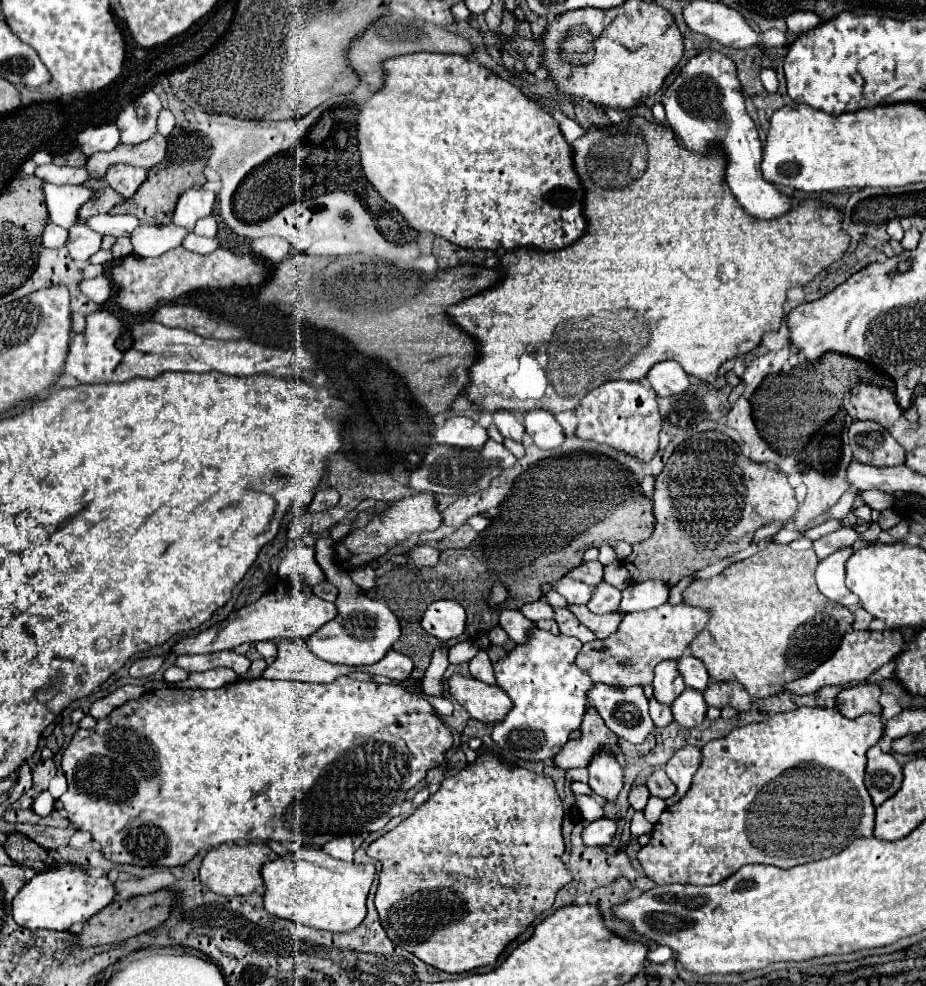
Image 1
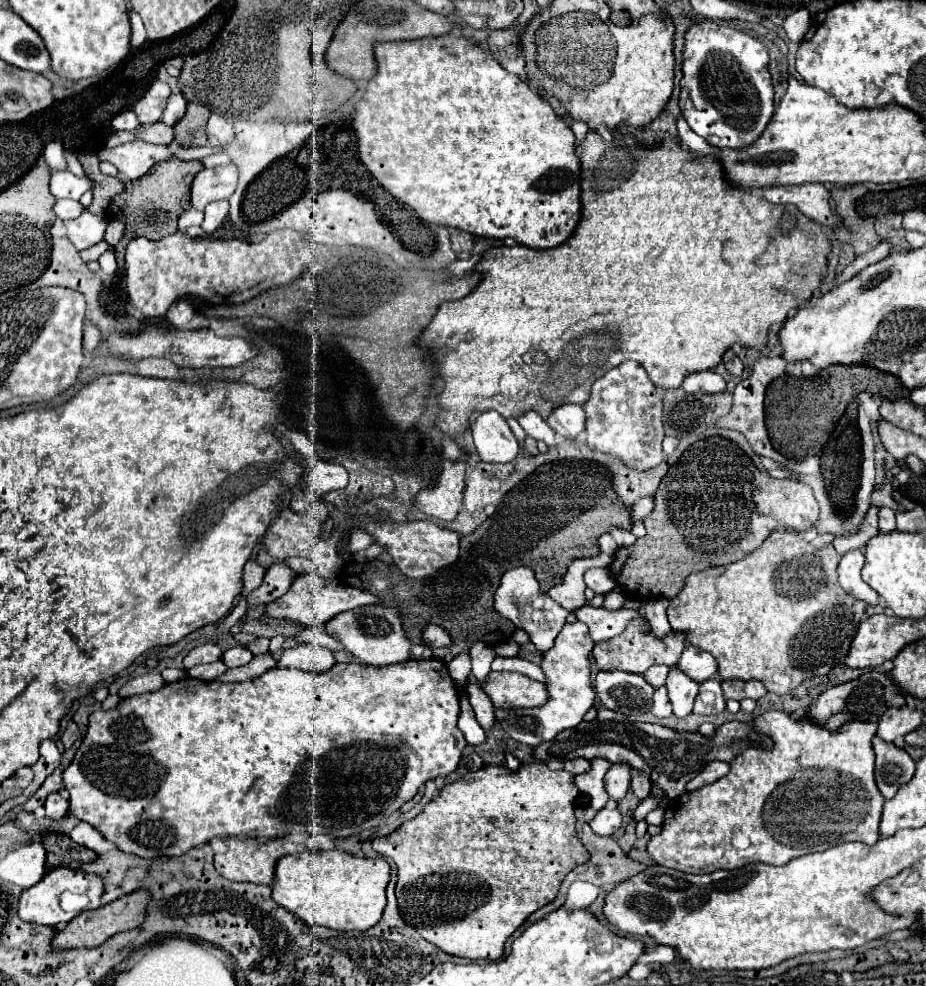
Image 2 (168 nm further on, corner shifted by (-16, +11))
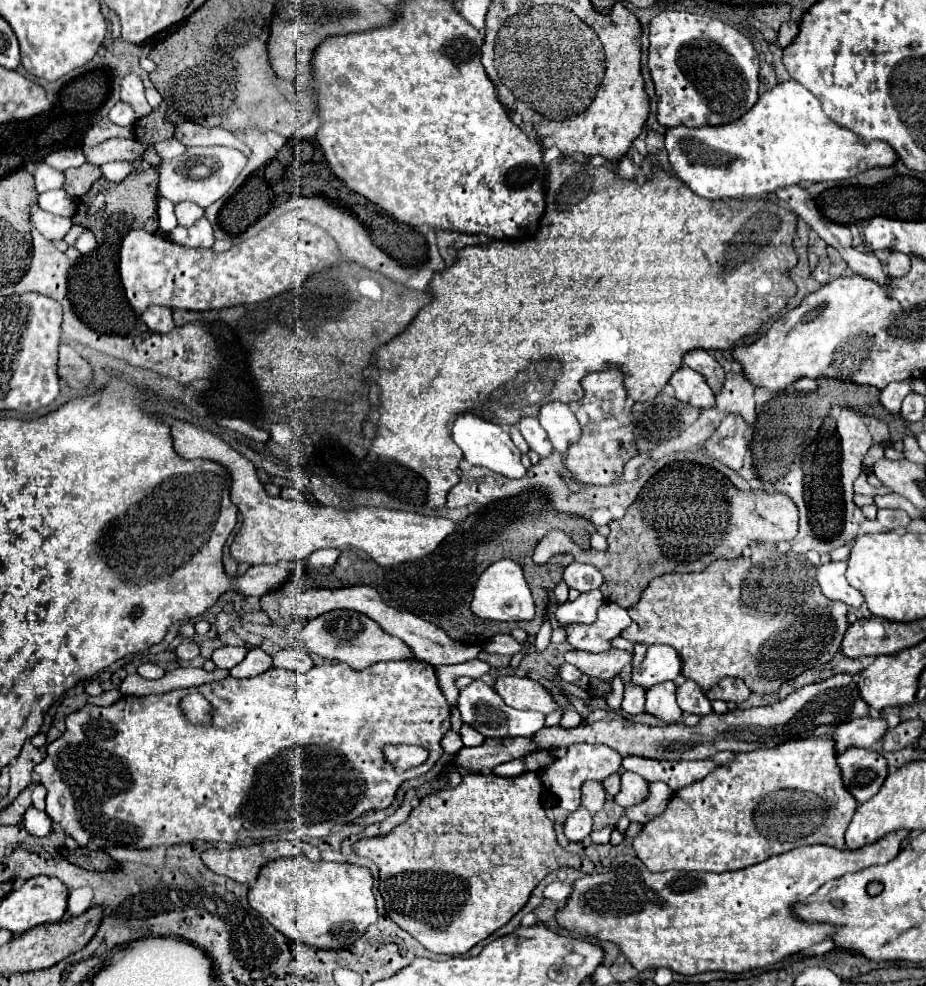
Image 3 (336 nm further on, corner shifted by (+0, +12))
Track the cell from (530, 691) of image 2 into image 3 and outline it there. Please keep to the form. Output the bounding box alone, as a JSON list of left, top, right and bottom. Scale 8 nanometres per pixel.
[494,676,556,714]

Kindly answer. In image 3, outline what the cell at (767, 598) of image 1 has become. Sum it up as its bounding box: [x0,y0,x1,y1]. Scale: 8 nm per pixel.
[622,542,846,694]

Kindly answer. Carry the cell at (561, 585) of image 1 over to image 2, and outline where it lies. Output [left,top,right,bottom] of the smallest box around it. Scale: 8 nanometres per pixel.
[584,569,616,593]

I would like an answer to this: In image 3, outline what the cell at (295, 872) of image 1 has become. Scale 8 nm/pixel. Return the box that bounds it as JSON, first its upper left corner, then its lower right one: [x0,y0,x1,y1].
[248,856,378,948]

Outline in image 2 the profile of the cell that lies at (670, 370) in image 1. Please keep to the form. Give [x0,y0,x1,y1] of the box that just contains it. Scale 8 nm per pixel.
[682,371,726,393]

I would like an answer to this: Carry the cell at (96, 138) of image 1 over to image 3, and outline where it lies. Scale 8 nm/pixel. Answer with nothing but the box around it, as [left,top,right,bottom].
[108,102,136,126]

